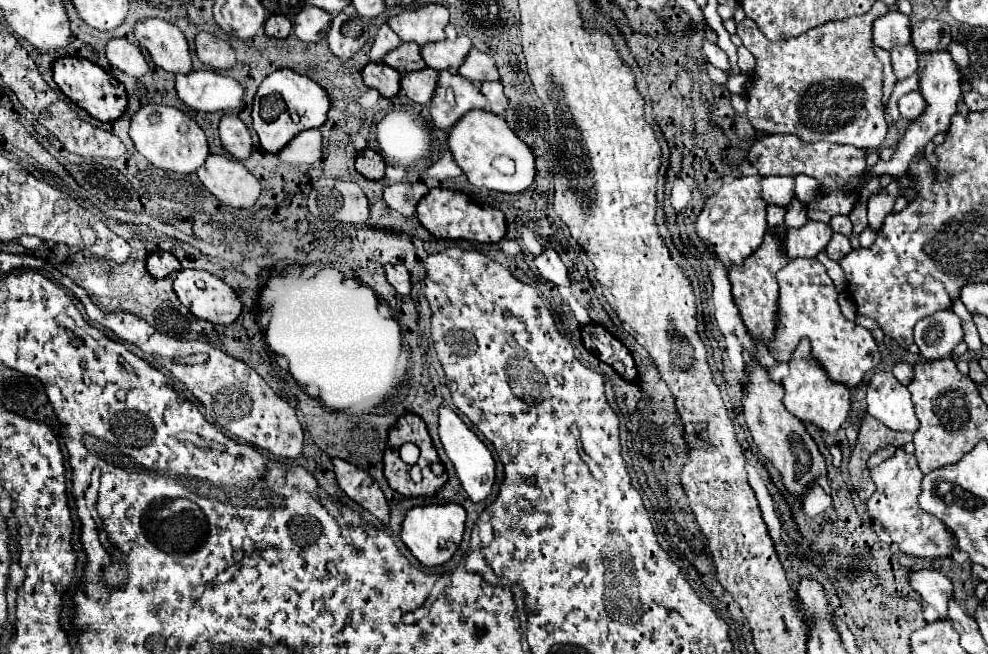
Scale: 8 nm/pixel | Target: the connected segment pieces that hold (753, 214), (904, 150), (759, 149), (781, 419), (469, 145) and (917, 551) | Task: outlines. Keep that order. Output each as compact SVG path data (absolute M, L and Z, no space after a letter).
M757 176L727 180L717 194L707 198L701 214L695 220L695 232L705 252L715 256L723 264L725 272L729 272L731 266L743 264L743 260L761 246L763 236L767 232L765 208L767 204L763 202L763 198L759 198Z
M945 52L945 54L919 54L919 70L917 70L917 74L919 74L919 92L925 98L927 106L925 106L923 114L911 122L911 126L907 128L905 136L901 138L901 142L899 142L895 154L891 156L891 160L887 160L887 162L879 160L869 170L869 178L885 176L885 174L903 176L907 172L909 162L915 158L915 154L919 150L923 150L925 144L929 140L933 140L933 136L937 136L939 132L949 130L951 116L957 112L957 104L961 100L961 74L959 74L959 68L955 66L951 54L949 52Z
M773 134L759 138L749 150L749 162L759 170L759 176L813 176L821 188L829 190L853 190L859 186L859 178L867 168L867 150L855 146L841 146L829 142L813 142L807 146L791 134Z
M755 354L749 360L751 374L749 384L745 386L743 396L743 416L747 422L747 428L753 436L753 442L757 450L781 472L783 486L789 494L793 494L797 500L803 500L803 494L811 488L813 482L819 480L819 476L825 476L825 460L821 452L817 450L813 438L807 434L805 424L801 424L787 408L783 406L783 384L775 384L767 370L757 362Z
M487 110L467 112L449 132L447 138L453 160L465 172L467 180L477 188L495 192L523 192L535 180L535 156L527 144L523 144L501 116Z
M899 448L893 458L881 462L871 470L871 478L875 480L877 490L867 500L867 514L869 518L879 520L883 528L889 530L891 540L899 544L899 548L905 554L933 560L933 558L949 556L955 550L955 542L951 542L951 536L947 534L947 528L943 526L943 522L939 522L935 516L919 508L917 498L921 494L923 472L919 470L913 454L907 454L905 450Z

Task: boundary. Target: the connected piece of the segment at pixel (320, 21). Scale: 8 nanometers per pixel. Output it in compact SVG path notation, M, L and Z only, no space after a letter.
M305 6L293 20L293 34L303 42L319 42L327 36L331 14L315 6Z

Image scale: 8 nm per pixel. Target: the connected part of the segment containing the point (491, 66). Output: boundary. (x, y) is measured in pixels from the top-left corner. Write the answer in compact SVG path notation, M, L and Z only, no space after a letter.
M471 48L469 54L465 56L463 64L459 66L459 74L465 76L467 80L471 80L473 84L479 84L485 80L499 80L495 62L487 54L483 54L475 48Z

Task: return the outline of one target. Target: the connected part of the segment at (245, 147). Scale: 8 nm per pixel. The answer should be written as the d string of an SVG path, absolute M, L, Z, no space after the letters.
M225 114L219 122L219 138L223 148L237 160L245 160L251 156L253 142L247 126L235 116L235 114Z

